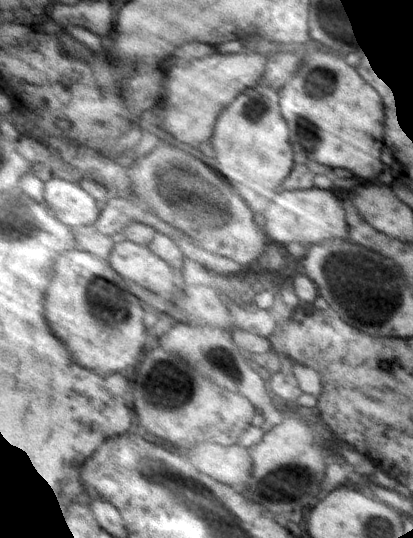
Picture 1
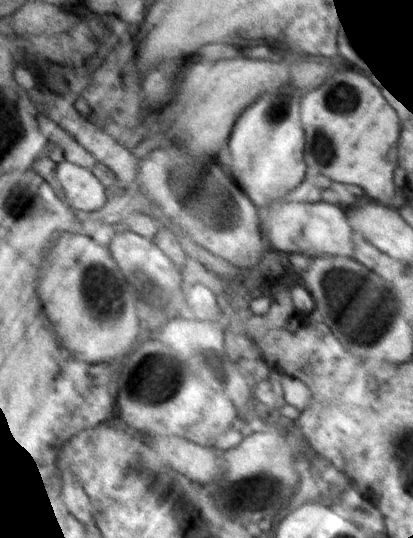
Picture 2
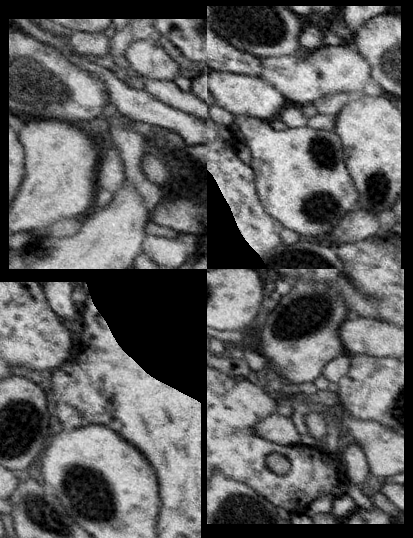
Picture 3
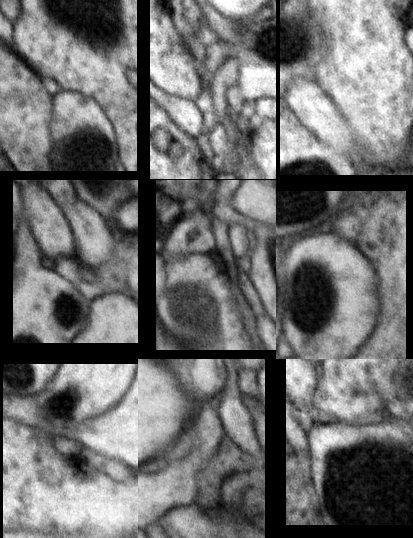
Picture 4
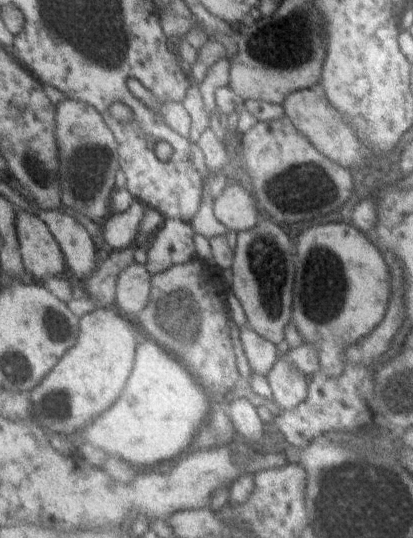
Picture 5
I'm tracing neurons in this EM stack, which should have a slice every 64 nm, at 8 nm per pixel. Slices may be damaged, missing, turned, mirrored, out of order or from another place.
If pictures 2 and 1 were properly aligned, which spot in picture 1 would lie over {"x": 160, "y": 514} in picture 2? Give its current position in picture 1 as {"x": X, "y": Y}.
{"x": 190, "y": 518}

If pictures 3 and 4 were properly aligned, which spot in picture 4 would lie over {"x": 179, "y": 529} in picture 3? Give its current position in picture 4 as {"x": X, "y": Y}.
{"x": 371, "y": 361}

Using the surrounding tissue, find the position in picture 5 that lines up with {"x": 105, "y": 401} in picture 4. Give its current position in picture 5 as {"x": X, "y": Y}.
{"x": 103, "y": 397}

